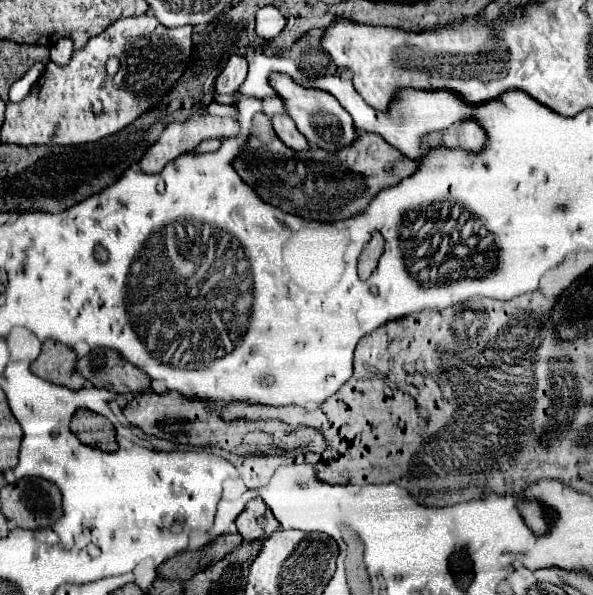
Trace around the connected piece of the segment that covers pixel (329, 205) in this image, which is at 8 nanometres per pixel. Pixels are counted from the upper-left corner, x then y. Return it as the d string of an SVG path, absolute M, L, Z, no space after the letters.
M265 113L253 117L249 143L235 161L241 179L253 187L263 201L313 221L339 221L363 213L381 189L397 185L401 179L413 175L417 167L419 159L409 159L377 133L365 133L353 145L337 153L321 149L297 153L277 137Z

